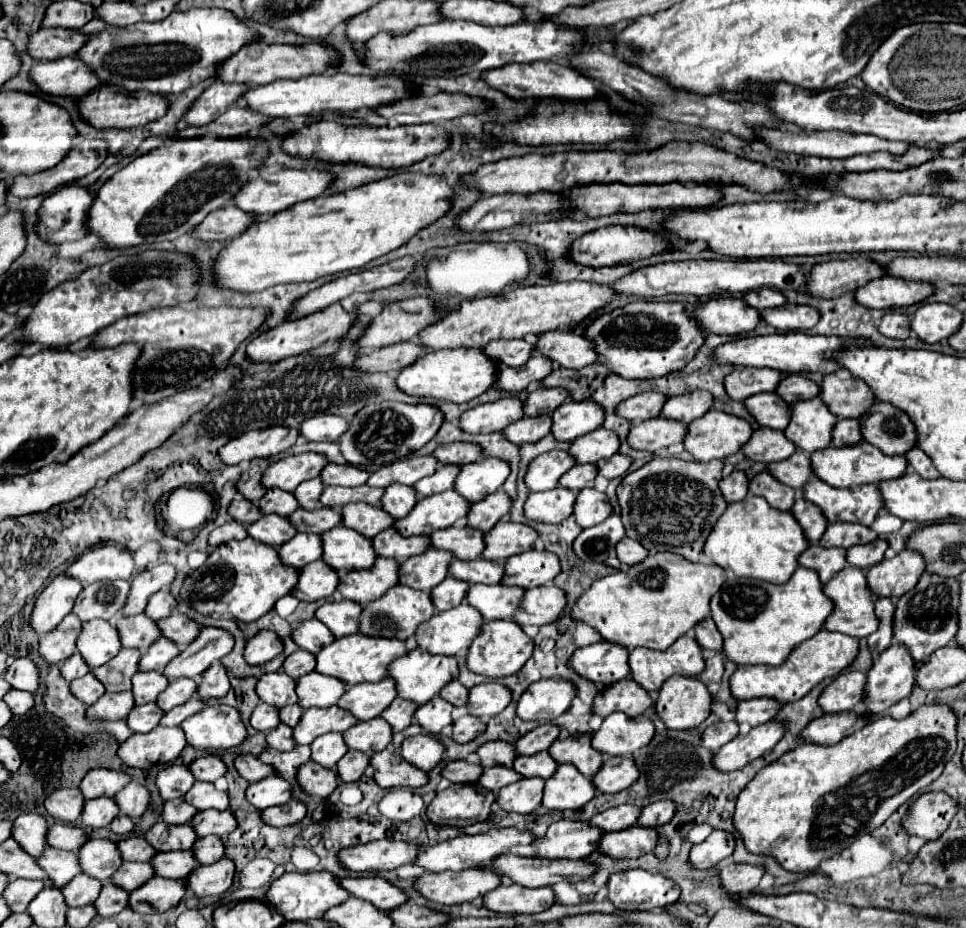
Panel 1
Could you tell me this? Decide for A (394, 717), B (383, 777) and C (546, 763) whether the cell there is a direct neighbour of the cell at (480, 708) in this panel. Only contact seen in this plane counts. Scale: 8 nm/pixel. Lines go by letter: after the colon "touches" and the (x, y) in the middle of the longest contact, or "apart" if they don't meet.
A: apart
B: apart
C: apart

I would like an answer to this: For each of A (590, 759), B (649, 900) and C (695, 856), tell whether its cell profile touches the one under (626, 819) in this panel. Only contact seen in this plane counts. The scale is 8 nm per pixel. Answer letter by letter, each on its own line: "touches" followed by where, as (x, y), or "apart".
A: apart
B: apart
C: apart

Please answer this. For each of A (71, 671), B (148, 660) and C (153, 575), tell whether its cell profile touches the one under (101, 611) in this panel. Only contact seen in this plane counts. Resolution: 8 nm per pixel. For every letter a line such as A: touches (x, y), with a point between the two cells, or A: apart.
A: apart
B: apart
C: touches (125, 598)

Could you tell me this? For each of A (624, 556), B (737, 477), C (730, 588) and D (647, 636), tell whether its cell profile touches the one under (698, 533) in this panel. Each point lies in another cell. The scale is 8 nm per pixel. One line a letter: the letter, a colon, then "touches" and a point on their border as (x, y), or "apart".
A: touches (638, 542)
B: touches (721, 492)
C: apart
D: touches (676, 554)

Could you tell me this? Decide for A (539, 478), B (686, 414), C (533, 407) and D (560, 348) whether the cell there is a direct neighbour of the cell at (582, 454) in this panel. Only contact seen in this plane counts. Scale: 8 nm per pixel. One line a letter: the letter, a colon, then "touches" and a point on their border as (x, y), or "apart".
A: touches (570, 457)
B: apart
C: apart
D: apart

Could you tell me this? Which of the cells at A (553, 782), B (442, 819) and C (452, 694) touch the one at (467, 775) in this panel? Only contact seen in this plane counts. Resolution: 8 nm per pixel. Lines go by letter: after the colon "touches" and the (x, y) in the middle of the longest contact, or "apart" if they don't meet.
A: apart
B: touches (465, 784)
C: apart

